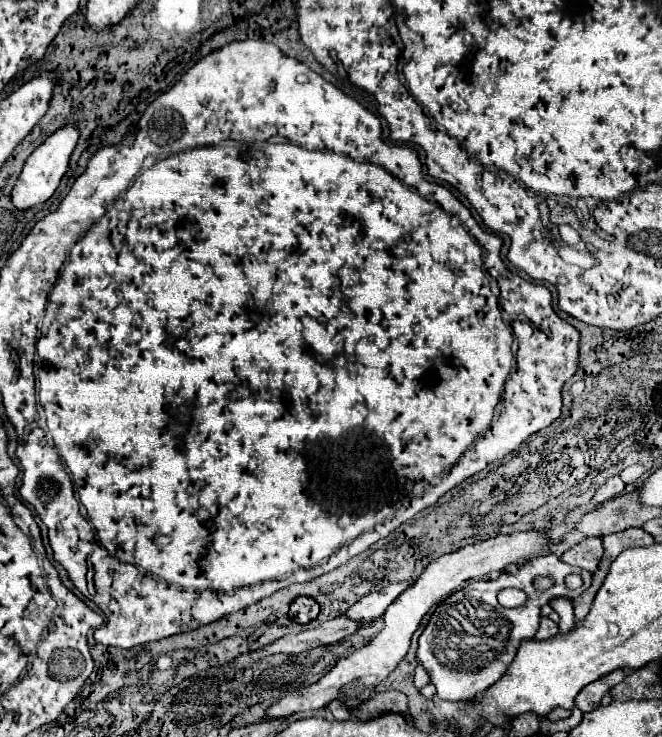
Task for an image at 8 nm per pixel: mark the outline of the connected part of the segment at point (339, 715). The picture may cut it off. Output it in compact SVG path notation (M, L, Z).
M332 701L332 703L328 703L328 709L330 709L330 713L334 715L334 719L338 719L338 721L346 721L346 719L350 719L350 711L348 711L348 707L344 707L344 703L340 703L340 701Z

